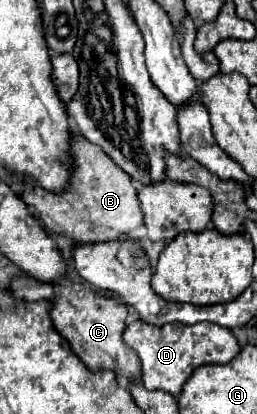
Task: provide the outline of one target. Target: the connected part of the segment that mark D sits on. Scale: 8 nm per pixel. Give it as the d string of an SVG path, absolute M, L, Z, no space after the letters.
M136 320L126 326L124 330L124 342L136 350L140 362L142 362L142 382L148 390L164 390L172 396L178 396L182 390L182 384L188 380L194 368L202 364L224 364L230 362L238 352L238 340L234 334L218 324L200 322L194 326L186 324L164 324L164 326L152 326L142 320Z

